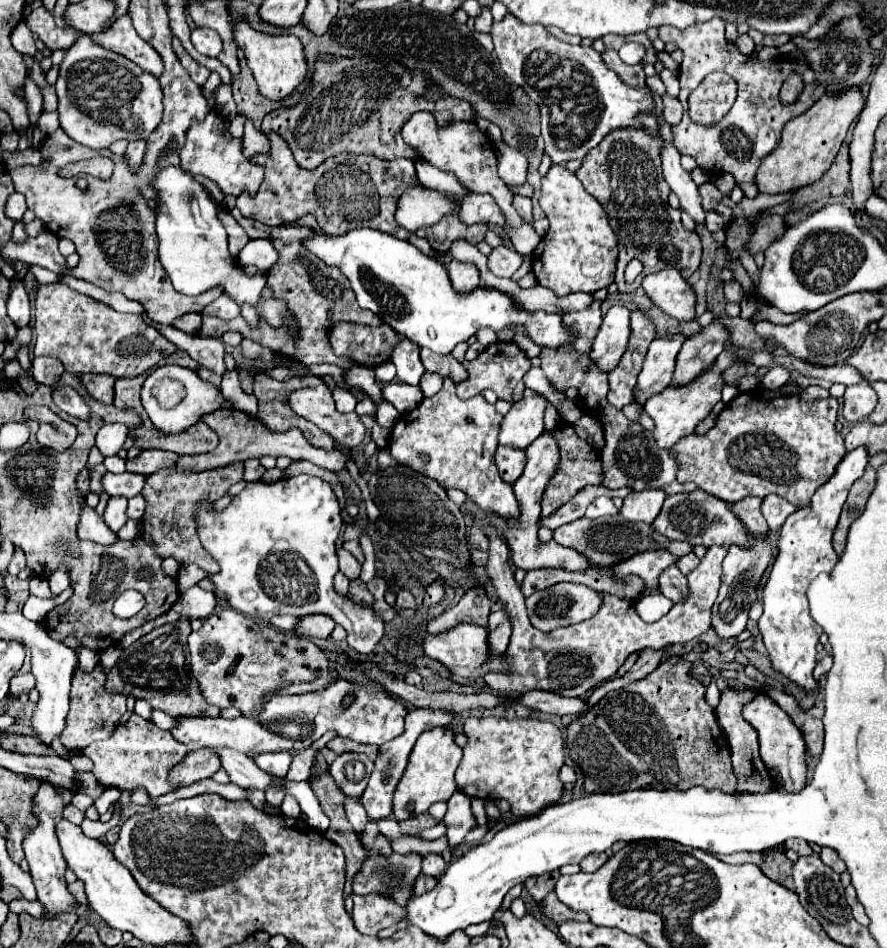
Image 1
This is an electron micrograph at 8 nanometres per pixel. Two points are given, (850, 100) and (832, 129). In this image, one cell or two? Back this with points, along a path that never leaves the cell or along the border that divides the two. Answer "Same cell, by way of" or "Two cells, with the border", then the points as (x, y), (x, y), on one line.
Same cell, by way of (843, 115)

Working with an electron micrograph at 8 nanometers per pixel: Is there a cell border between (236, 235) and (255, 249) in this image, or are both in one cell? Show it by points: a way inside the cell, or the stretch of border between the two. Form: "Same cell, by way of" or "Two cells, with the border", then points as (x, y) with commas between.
Two cells, with the border (237, 259), (238, 254), (242, 251), (242, 248), (244, 248), (244, 246), (251, 239)

